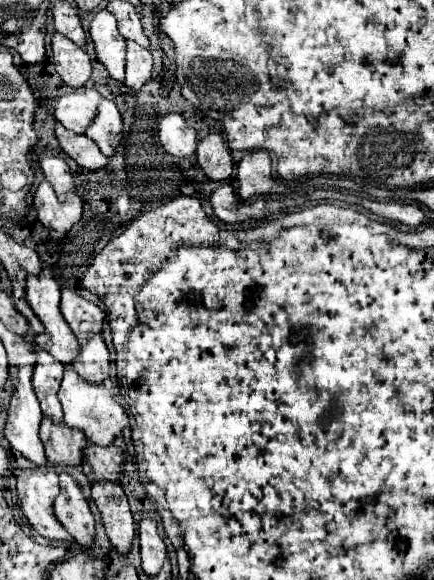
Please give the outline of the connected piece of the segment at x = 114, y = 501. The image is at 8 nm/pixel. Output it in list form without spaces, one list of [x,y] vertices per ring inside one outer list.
[[[97,480],[93,484],[91,496],[101,512],[101,522],[111,544],[117,548],[119,554],[127,554],[135,538],[135,520],[131,516],[123,488],[117,482]]]

